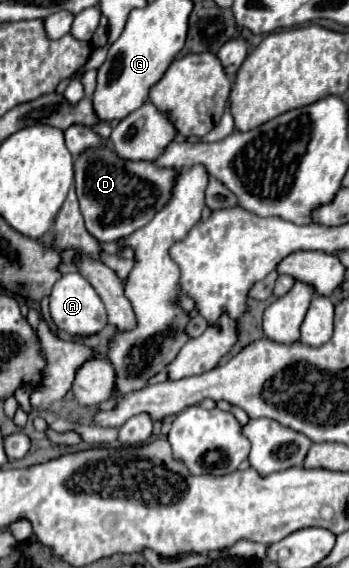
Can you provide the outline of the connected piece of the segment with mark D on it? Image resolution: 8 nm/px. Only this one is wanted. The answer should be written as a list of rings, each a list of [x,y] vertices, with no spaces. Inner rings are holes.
[[[112,145],[78,153],[74,159],[74,177],[86,231],[100,243],[110,243],[142,229],[160,209],[164,209],[164,205],[168,205],[178,175],[178,169],[164,169],[154,161],[124,161],[112,153]]]

